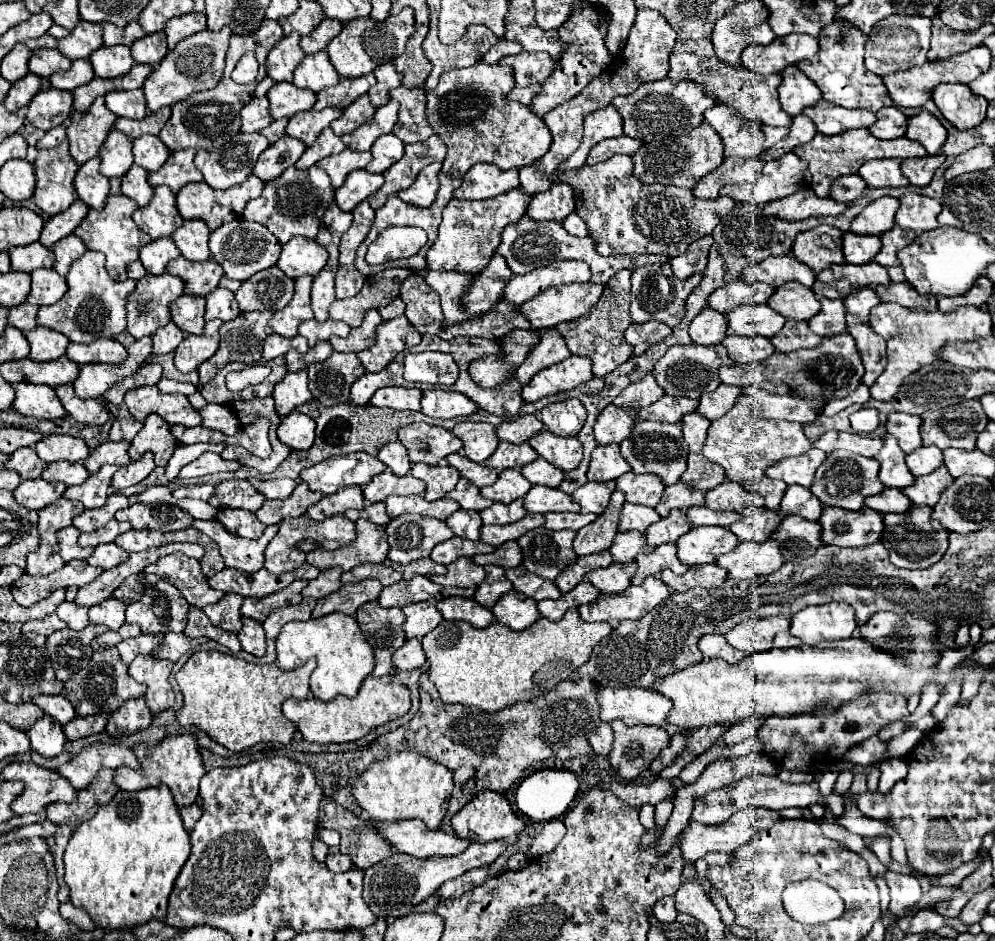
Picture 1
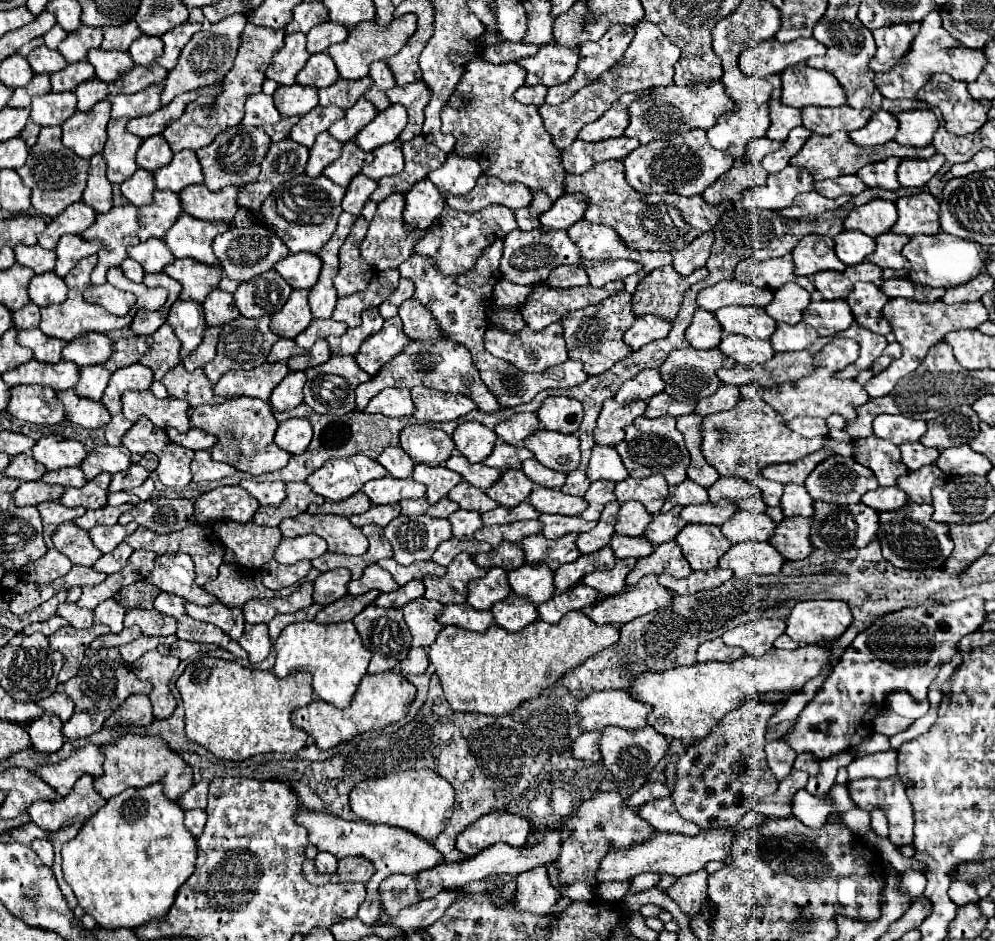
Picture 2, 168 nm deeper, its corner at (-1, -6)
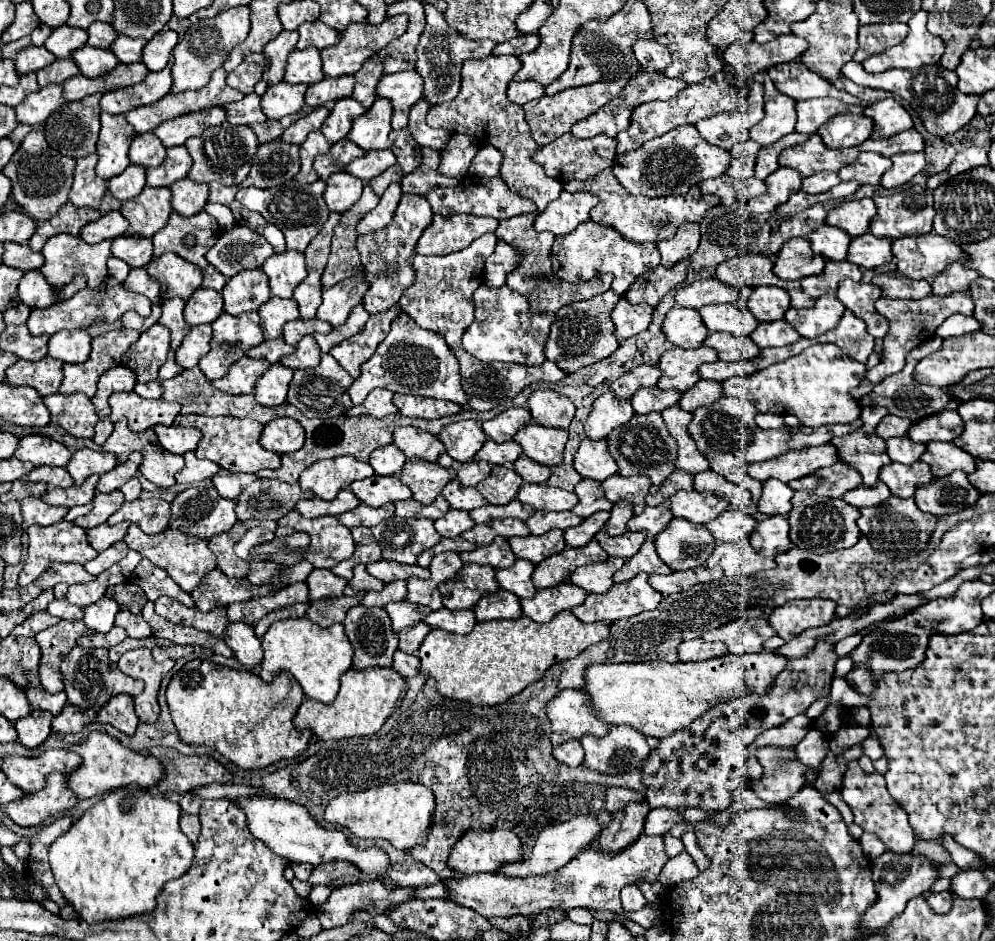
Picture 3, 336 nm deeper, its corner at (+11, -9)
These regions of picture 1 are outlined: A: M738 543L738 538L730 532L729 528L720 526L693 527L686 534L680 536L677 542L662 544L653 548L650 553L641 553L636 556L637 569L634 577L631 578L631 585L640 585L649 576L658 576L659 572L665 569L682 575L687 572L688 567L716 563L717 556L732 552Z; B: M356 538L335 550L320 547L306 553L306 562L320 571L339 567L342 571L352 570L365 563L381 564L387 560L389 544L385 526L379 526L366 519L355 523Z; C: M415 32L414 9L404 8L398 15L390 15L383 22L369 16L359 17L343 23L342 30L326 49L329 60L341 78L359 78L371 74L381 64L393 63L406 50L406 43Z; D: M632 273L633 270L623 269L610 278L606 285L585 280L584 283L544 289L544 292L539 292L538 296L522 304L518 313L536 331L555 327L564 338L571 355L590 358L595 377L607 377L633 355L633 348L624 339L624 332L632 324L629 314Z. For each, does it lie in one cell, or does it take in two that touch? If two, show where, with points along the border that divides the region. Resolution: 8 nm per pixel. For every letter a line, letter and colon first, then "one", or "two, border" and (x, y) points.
A: two, border (675, 543), (676, 556), (687, 567)
B: one
C: one
D: two, border (604, 285), (597, 302), (584, 315), (570, 321), (557, 323), (554, 326)

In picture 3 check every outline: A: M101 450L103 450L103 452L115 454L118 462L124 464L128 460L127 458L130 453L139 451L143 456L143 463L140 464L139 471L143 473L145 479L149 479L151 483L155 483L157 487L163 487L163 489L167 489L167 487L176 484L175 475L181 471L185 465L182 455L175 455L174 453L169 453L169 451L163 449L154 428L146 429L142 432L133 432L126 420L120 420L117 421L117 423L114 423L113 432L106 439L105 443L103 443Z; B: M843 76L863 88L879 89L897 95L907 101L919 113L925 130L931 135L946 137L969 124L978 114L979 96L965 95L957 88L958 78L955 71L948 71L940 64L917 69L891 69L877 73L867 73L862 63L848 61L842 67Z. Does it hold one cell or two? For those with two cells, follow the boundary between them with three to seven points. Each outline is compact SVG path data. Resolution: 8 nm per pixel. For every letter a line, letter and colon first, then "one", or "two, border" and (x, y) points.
A: one
B: one

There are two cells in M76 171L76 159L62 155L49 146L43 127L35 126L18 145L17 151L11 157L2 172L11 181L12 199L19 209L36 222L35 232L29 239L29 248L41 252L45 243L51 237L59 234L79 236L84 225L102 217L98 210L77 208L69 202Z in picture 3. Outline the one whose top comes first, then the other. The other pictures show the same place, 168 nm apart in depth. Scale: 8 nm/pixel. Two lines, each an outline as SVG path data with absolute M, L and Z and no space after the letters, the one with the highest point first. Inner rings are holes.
M35 126L18 145L17 151L11 157L2 172L11 181L12 199L19 209L36 223L47 221L53 217L62 205L69 202L76 171L76 159L62 155L49 146L43 127Z
M67 202L53 217L36 224L35 232L29 239L28 246L35 252L41 252L51 237L59 234L79 236L84 225L100 217L102 217L102 213L98 210L77 208L71 202Z

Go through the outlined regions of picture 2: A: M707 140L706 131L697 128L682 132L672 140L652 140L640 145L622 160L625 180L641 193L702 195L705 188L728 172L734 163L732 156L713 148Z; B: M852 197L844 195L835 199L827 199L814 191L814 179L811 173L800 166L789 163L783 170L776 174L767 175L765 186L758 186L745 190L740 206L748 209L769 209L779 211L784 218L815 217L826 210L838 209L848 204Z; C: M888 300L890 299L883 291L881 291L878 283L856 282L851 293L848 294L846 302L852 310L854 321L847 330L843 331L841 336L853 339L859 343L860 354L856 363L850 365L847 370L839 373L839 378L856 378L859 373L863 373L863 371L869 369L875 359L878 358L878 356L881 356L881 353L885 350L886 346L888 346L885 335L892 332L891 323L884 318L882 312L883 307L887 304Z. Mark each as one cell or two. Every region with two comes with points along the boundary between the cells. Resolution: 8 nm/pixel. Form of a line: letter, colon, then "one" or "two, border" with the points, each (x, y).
A: one
B: two, border (813, 191), (800, 193), (789, 205), (777, 210)
C: two, border (854, 321), (856, 320), (872, 332), (884, 335)

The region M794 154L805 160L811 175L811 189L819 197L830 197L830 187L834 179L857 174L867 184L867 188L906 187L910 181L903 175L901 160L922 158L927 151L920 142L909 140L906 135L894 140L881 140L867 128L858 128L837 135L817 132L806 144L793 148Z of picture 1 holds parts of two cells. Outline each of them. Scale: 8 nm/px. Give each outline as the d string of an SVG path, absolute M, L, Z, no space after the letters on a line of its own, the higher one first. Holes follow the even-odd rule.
M858 128L837 135L817 132L806 144L793 148L794 154L805 160L811 175L811 189L819 197L830 197L830 187L834 179L859 173L860 166L875 159L910 159L922 158L927 151L920 142L909 140L906 135L894 140L881 140L871 134L867 128Z
M887 158L866 161L859 169L859 176L867 184L867 188L906 187L910 181L903 175L901 170L901 159Z

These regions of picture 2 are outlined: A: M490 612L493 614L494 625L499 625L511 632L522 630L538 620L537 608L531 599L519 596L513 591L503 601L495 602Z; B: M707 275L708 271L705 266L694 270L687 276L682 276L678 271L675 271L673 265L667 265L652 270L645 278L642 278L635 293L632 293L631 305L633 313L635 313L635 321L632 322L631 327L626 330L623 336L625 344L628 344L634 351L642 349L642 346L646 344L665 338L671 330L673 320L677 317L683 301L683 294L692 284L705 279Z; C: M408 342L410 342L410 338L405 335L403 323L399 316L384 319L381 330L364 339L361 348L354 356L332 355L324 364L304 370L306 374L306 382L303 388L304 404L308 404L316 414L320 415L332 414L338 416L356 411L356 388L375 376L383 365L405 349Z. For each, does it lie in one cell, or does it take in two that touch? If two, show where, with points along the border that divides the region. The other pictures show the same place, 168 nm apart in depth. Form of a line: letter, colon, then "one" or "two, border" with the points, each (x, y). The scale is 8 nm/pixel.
A: one
B: two, border (635, 317), (642, 316), (645, 313), (652, 313), (655, 316), (672, 322)
C: two, border (354, 356), (354, 361), (371, 376)

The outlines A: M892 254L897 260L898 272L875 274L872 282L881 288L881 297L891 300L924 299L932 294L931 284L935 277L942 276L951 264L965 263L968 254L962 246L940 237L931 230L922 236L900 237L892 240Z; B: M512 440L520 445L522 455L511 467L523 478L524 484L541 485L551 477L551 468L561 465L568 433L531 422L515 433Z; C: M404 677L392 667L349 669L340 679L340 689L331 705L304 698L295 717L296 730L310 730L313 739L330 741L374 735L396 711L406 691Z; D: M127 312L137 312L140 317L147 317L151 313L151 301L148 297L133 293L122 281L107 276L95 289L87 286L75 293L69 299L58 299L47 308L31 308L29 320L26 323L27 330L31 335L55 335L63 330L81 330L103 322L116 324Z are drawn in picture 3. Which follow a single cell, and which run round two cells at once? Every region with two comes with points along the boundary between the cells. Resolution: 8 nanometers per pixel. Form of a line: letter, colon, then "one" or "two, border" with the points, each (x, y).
A: two, border (898, 272), (914, 280), (924, 279), (930, 284)
B: two, border (522, 455), (526, 455), (550, 468)
C: one
D: one

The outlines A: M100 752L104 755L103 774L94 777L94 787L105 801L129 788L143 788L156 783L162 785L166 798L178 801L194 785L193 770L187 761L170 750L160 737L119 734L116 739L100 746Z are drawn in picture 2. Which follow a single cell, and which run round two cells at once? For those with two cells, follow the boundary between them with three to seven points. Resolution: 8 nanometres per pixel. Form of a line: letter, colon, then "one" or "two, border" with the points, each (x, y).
A: one

